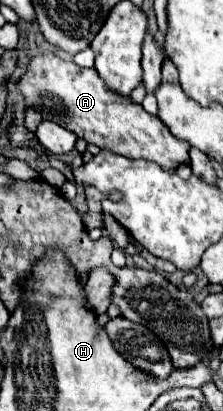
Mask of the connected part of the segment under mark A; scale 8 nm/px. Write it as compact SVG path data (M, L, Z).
M52 54L36 56L30 60L28 72L20 78L18 90L24 94L30 108L42 112L44 120L52 120L72 130L88 144L94 144L102 150L112 150L126 158L144 158L156 162L166 172L176 172L178 166L190 164L188 152L192 146L172 138L158 116L148 114L130 98L122 98L120 94L108 90L94 68L78 68L74 62L66 62Z

